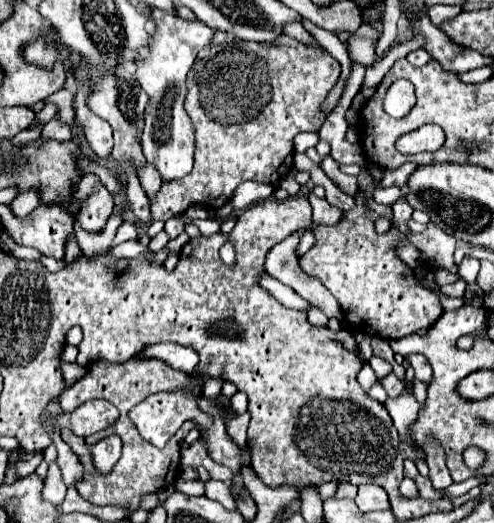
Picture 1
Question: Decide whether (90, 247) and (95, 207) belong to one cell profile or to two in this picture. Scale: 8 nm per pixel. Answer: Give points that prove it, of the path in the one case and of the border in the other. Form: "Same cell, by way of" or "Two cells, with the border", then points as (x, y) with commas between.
Two cells, with the border (77, 212), (77, 218), (82, 228), (90, 233), (100, 233), (104, 229), (108, 221), (108, 218), (115, 212)

